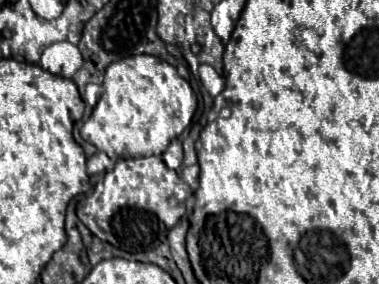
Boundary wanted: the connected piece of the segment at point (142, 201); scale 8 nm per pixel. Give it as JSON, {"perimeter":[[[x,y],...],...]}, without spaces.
{"perimeter":[[[160,156],[120,158],[116,160],[114,170],[108,172],[92,192],[83,197],[76,208],[76,214],[92,234],[102,241],[110,242],[112,246],[126,252],[144,252],[144,250],[154,250],[166,242],[168,232],[186,214],[186,198],[190,194],[192,192],[188,184],[184,184],[182,178],[174,170],[170,170]]]}

